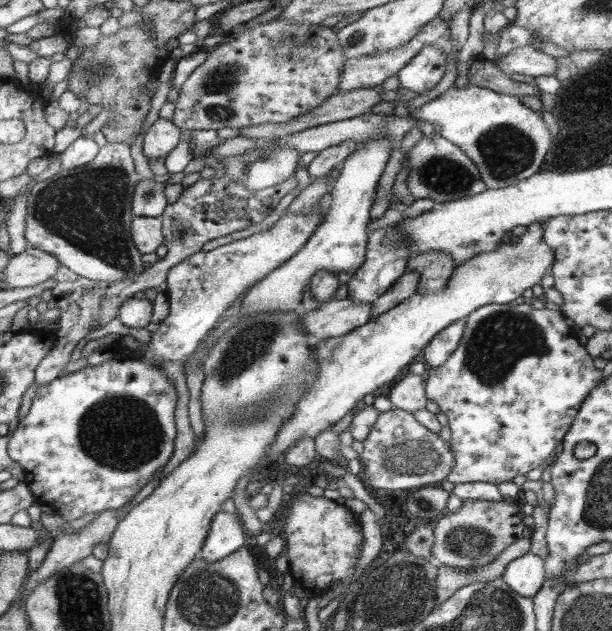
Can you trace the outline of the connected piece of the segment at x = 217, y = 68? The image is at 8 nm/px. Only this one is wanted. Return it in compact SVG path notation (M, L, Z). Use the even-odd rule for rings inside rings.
M279 18L258 24L241 34L233 31L222 44L214 48L200 66L182 83L180 96L174 102L176 111L172 121L181 129L218 130L218 128L257 127L258 124L282 124L294 116L305 115L321 107L335 93L339 93L345 68L345 49L332 26L294 24Z

